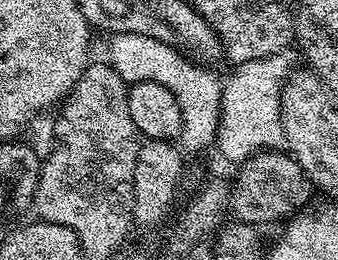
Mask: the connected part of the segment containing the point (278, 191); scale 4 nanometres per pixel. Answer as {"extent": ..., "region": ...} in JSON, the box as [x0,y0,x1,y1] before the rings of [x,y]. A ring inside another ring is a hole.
{"extent":[229,151,315,227],"region":[[[262,151],[244,158],[241,170],[237,173],[237,178],[232,178],[231,188],[229,191],[229,213],[248,225],[264,227],[272,221],[284,222],[290,215],[300,214],[306,208],[305,205],[312,199],[315,194],[315,186],[308,177],[305,176],[303,167],[285,151]]]}

